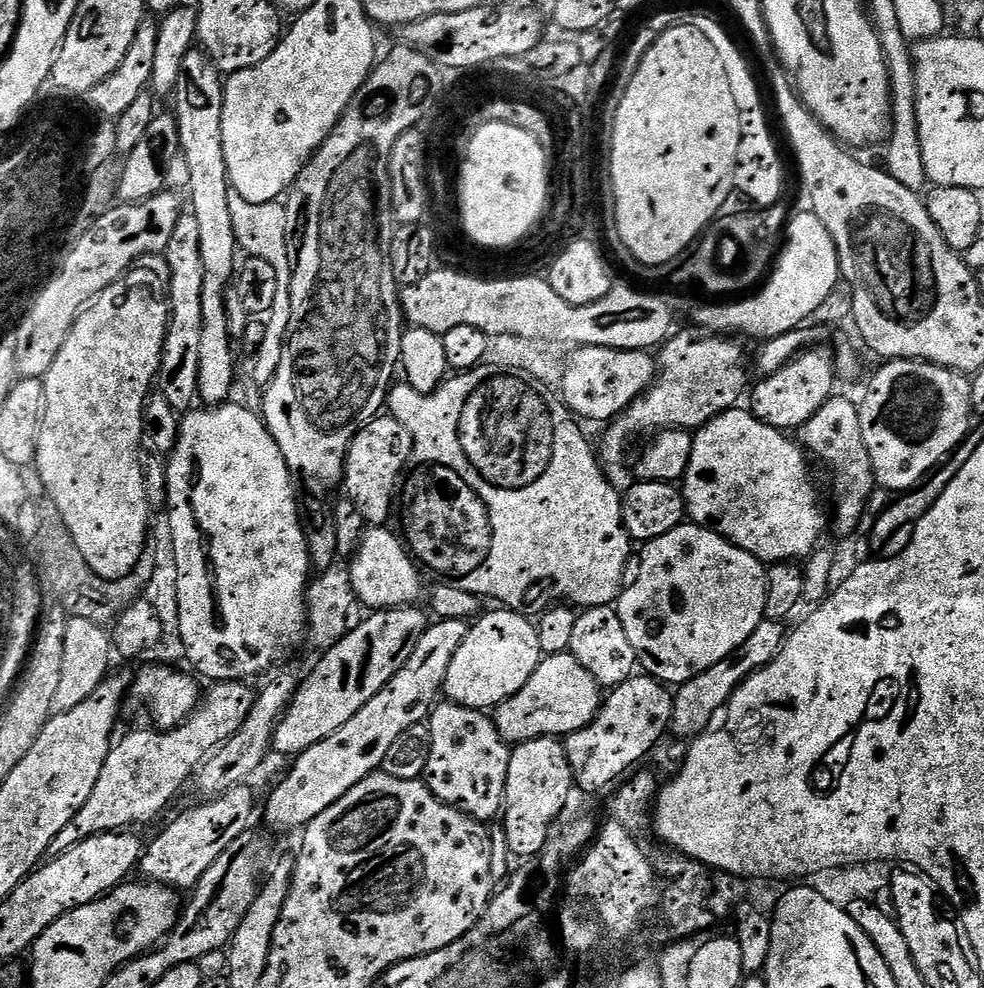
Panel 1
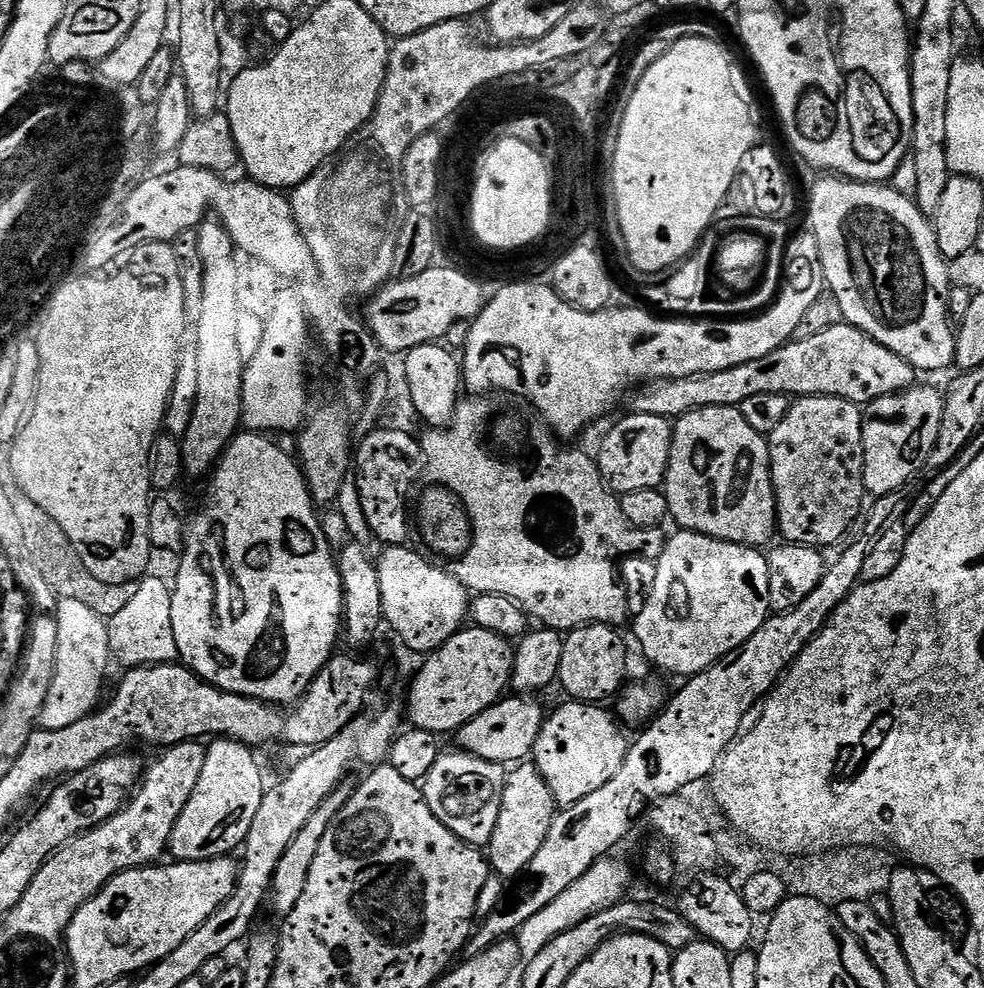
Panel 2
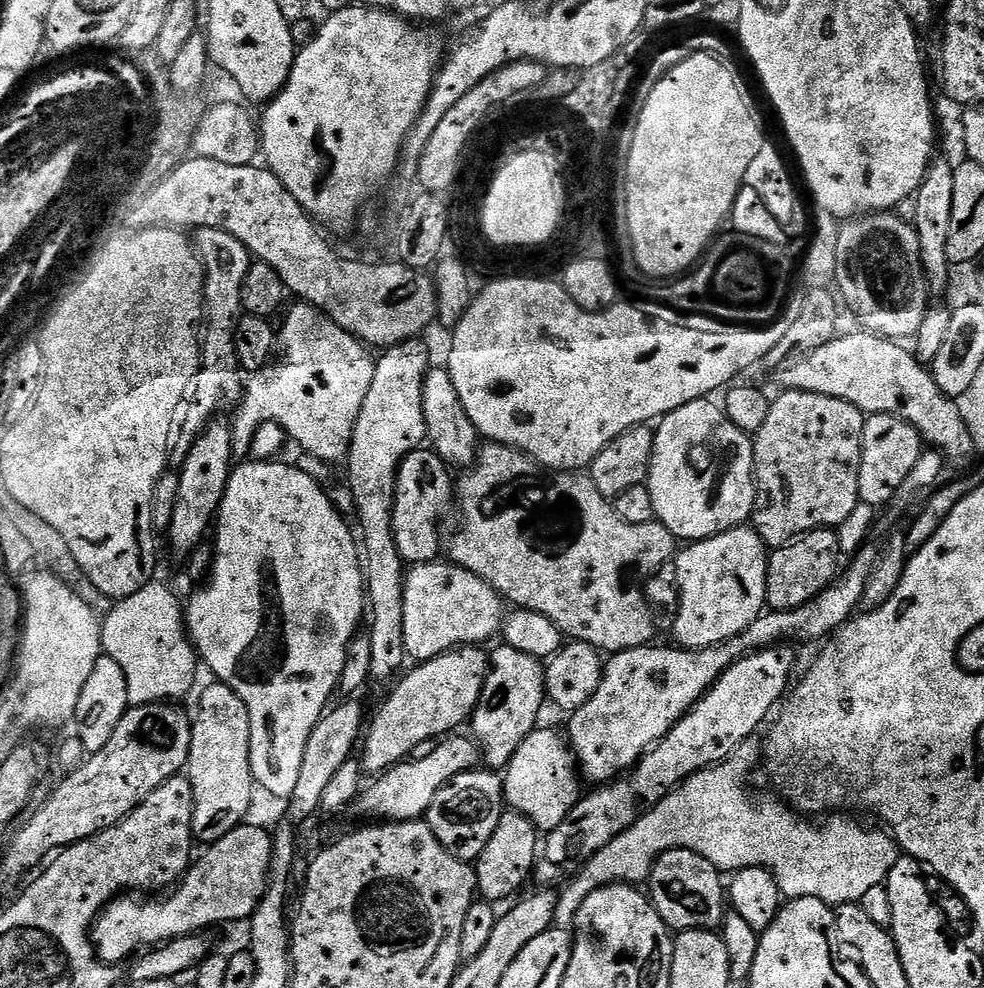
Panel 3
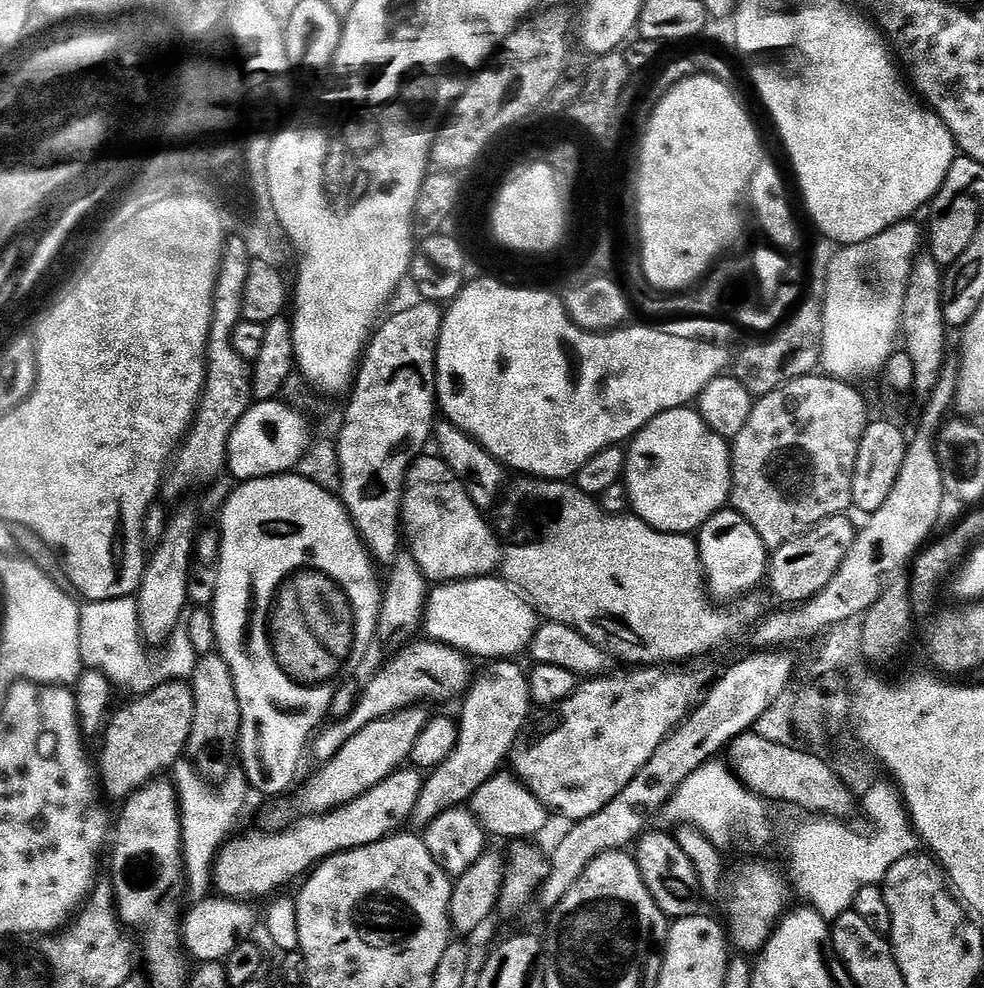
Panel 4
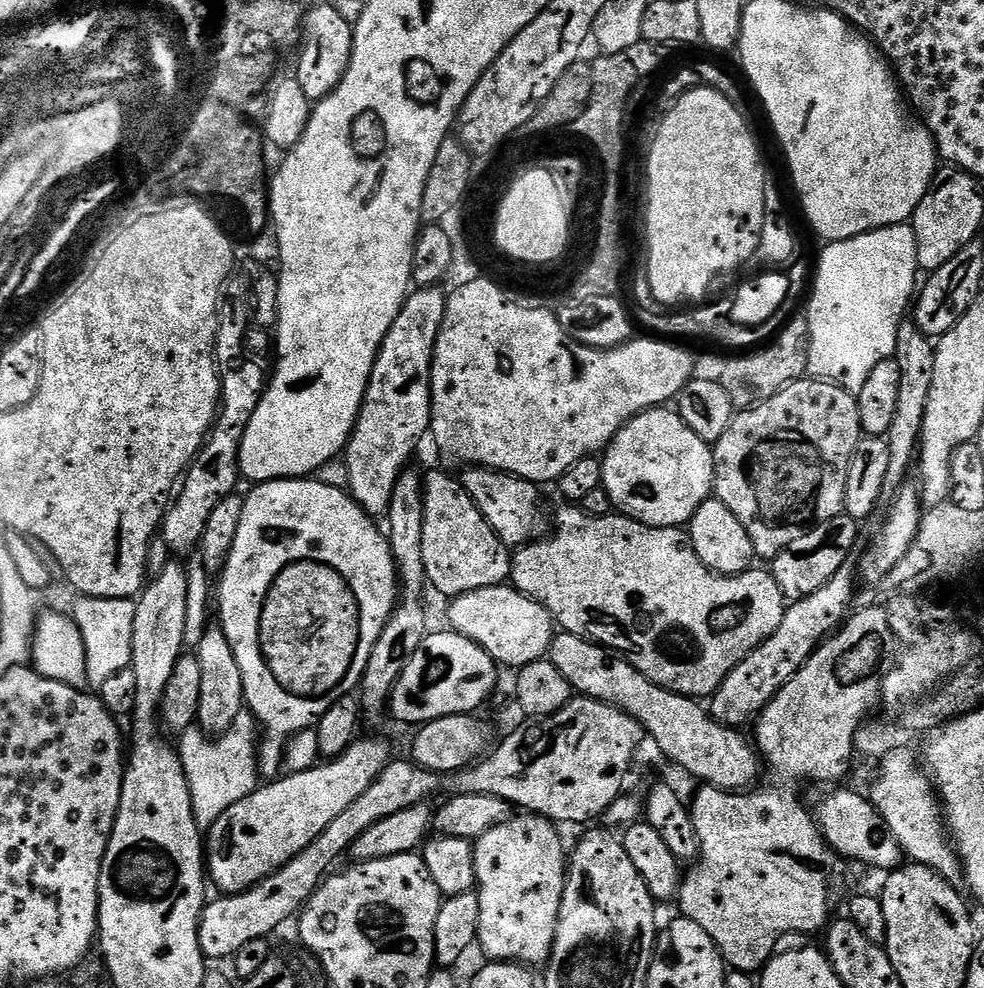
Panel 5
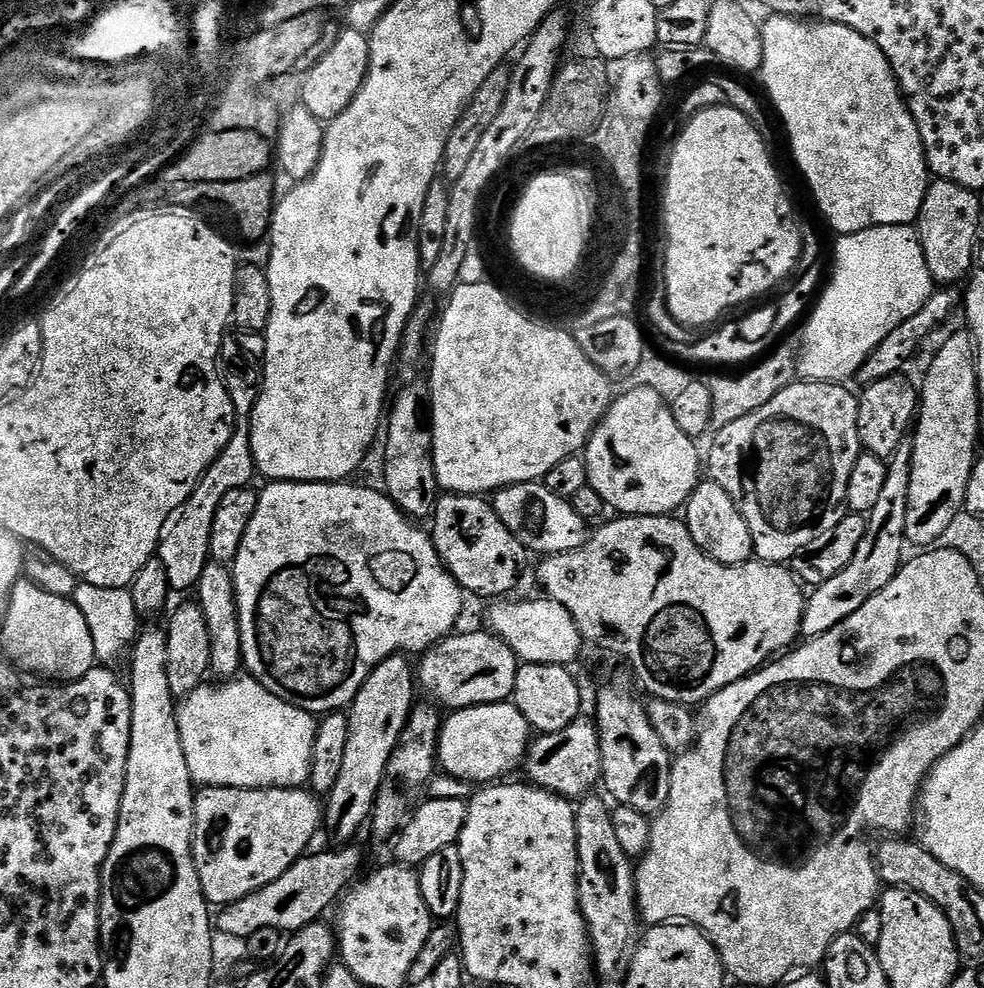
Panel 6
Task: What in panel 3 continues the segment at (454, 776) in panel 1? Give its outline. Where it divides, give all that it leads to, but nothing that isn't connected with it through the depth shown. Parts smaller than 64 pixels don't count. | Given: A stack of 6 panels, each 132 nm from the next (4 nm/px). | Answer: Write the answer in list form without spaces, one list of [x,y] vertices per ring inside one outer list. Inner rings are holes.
[[[473,770],[458,774],[430,802],[426,822],[442,842],[442,846],[454,858],[465,862],[474,862],[486,850],[486,842],[490,842],[490,834],[498,826],[502,813],[505,811],[504,782],[495,771]]]

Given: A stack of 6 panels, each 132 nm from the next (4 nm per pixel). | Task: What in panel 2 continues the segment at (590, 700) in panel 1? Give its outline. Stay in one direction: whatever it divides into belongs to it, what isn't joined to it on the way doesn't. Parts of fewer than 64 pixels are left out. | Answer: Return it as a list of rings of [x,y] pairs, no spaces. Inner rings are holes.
[[[512,694],[497,700],[495,704],[482,710],[482,714],[463,724],[460,731],[455,733],[454,740],[460,743],[457,745],[463,751],[495,764],[515,766],[527,761],[546,719],[546,708],[538,701],[528,699],[532,698],[524,694]]]

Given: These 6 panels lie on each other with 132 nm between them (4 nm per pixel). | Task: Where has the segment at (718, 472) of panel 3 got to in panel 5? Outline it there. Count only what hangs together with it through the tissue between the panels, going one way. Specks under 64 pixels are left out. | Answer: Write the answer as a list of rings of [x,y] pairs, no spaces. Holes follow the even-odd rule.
[[[671,407],[652,408],[633,418],[618,433],[603,453],[604,483],[613,505],[631,520],[649,524],[655,528],[679,528],[687,525],[696,511],[710,499],[716,482],[716,457],[713,445],[708,444]]]

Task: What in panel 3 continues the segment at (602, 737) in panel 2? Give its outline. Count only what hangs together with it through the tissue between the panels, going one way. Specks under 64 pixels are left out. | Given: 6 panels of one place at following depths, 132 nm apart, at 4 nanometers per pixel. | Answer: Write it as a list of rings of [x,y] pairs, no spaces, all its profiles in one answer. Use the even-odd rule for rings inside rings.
[[[537,727],[514,750],[508,767],[503,769],[504,803],[509,809],[522,814],[541,833],[547,834],[562,818],[574,810],[582,795],[581,777],[578,775],[576,757],[565,737],[552,728]]]

